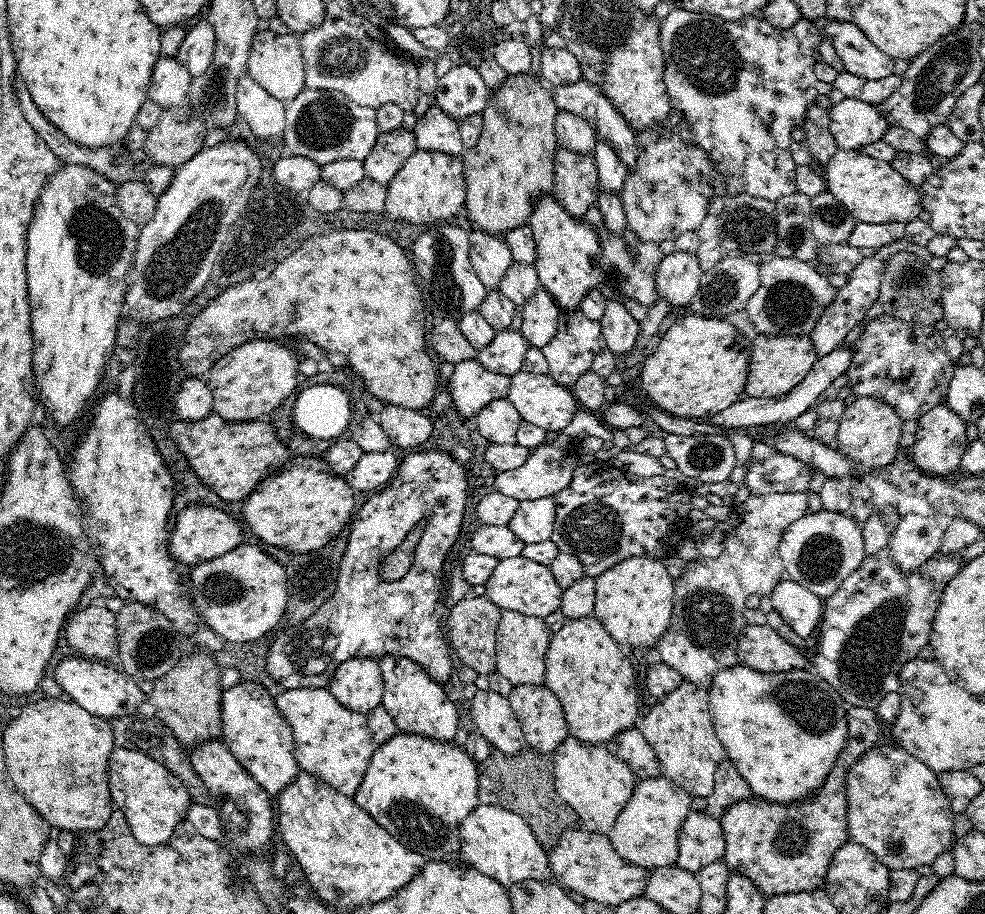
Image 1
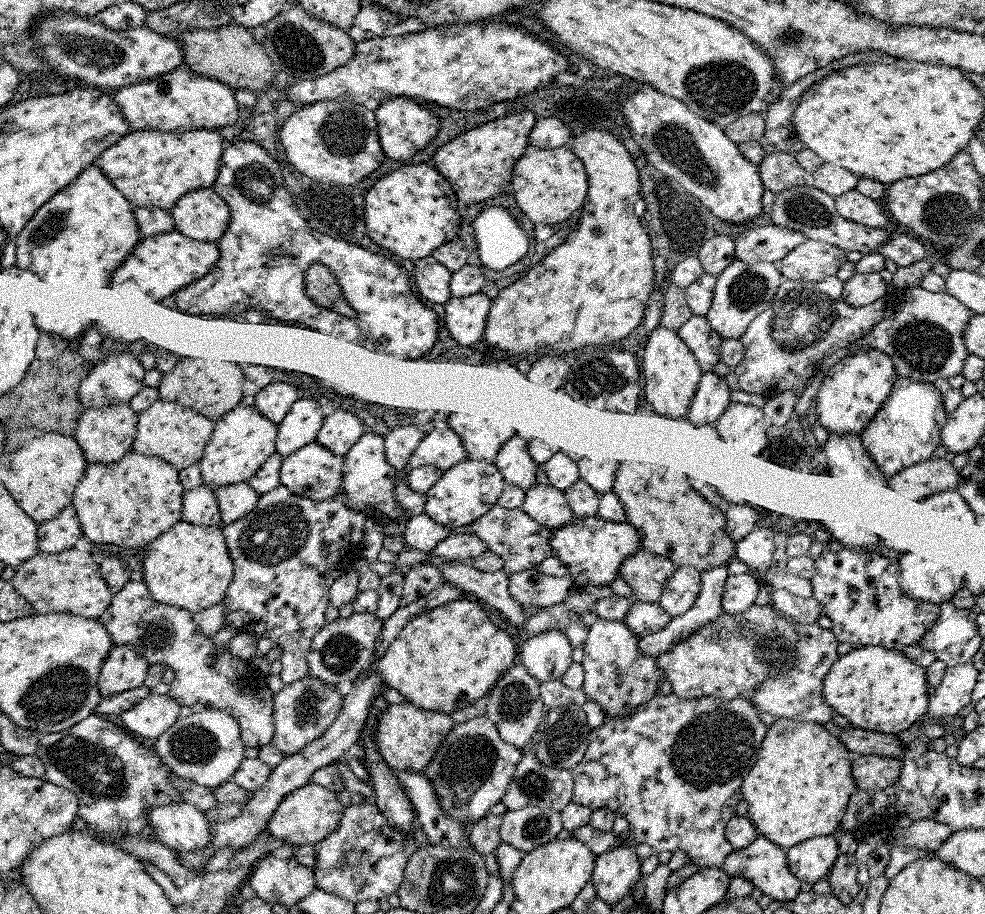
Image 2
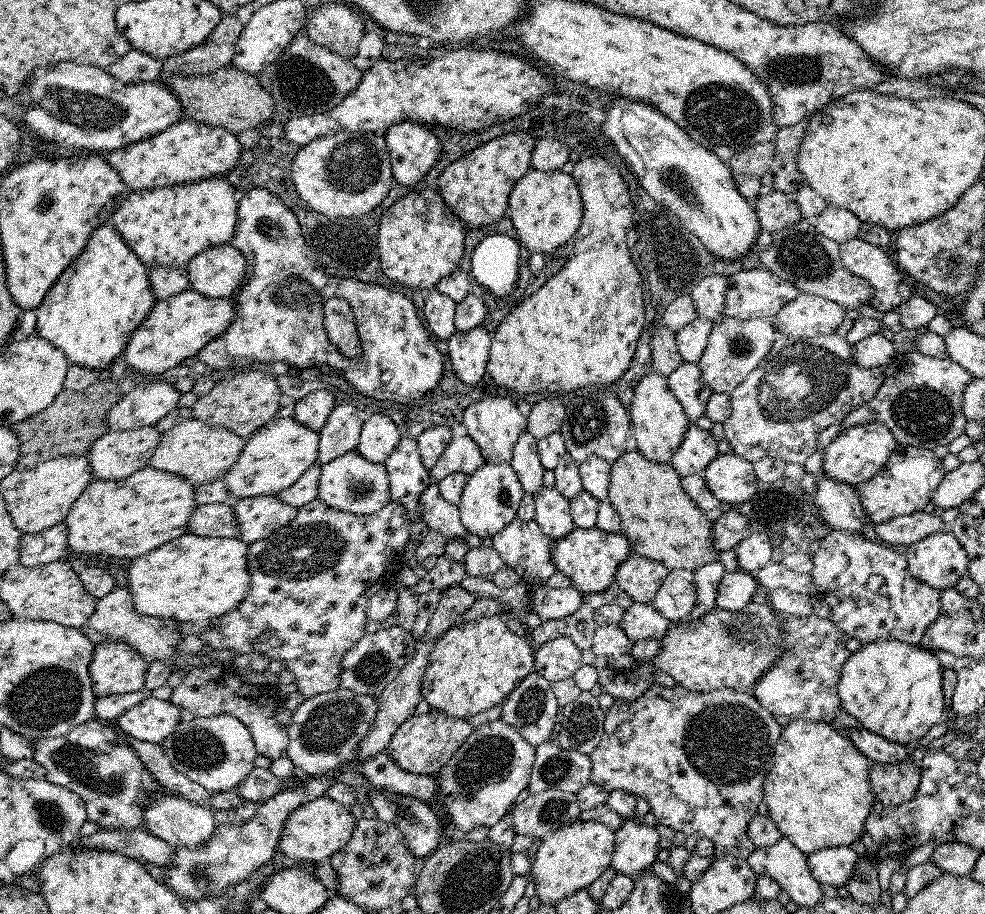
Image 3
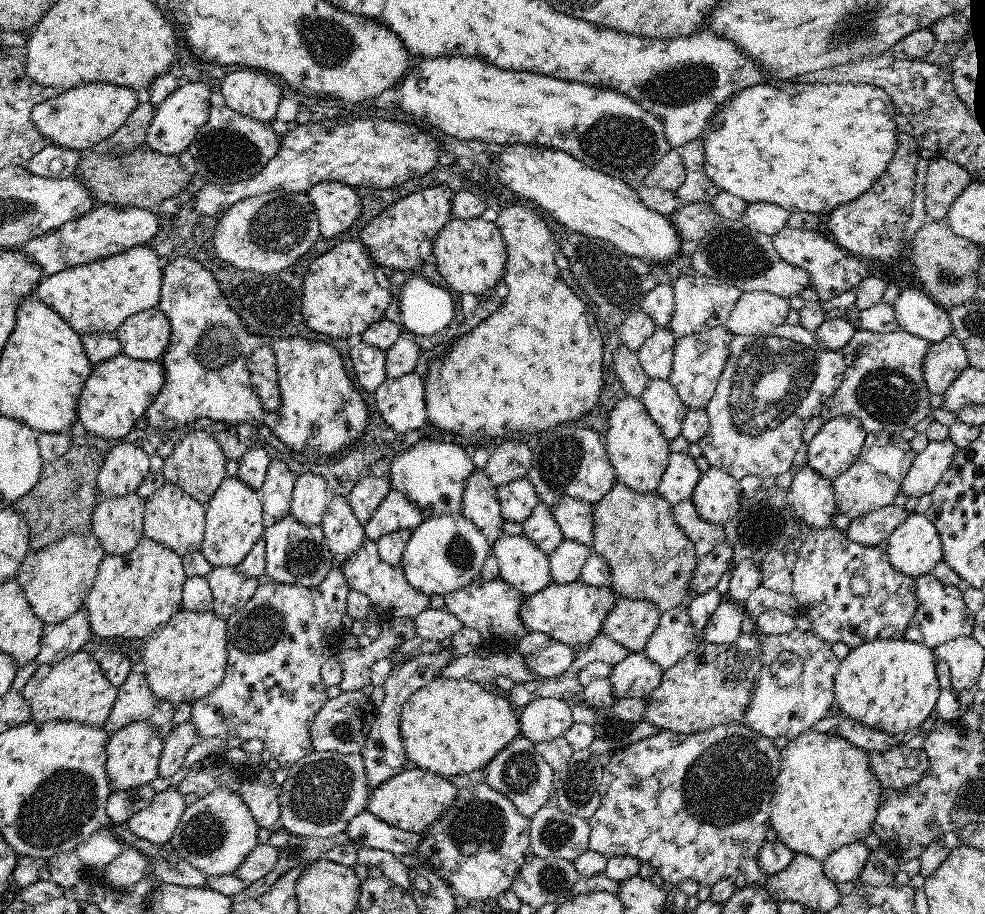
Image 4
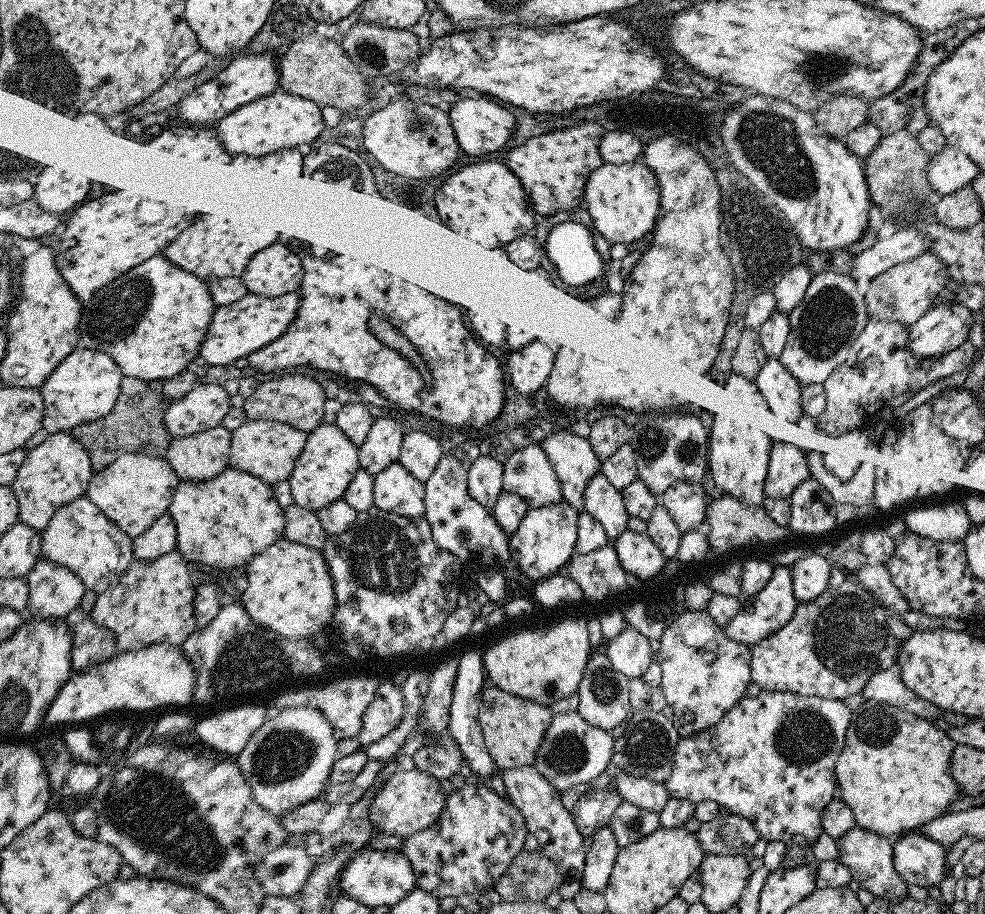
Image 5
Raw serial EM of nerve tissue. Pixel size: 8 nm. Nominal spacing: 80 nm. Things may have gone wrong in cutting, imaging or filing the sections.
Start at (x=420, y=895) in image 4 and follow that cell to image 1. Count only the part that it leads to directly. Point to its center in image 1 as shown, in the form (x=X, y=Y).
(x=746, y=413)

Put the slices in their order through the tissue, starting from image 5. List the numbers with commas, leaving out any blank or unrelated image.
5, 1, 2, 3, 4

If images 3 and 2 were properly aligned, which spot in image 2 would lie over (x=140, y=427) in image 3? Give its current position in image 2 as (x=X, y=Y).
(x=114, y=403)

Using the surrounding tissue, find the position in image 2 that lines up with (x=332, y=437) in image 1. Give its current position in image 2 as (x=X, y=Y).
(x=477, y=249)

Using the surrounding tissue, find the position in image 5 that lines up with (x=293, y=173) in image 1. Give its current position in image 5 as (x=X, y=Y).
(x=795, y=276)

